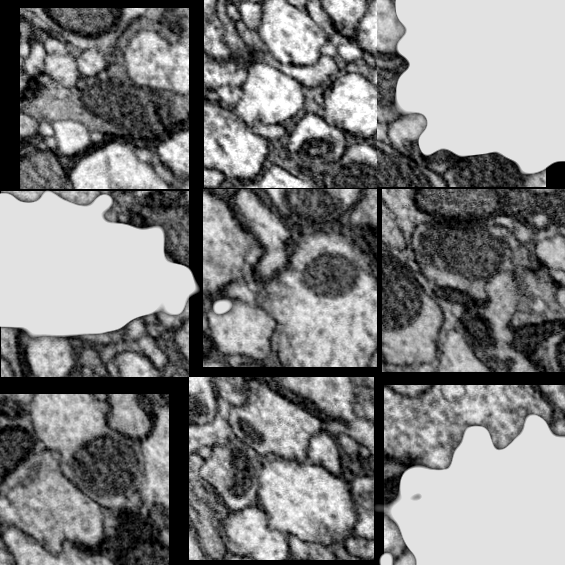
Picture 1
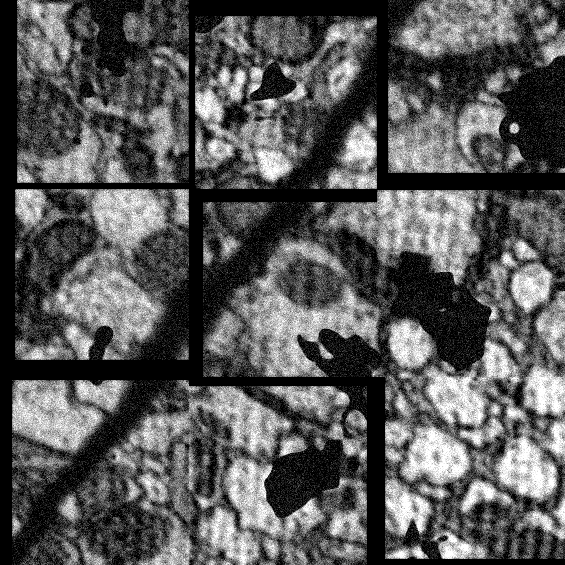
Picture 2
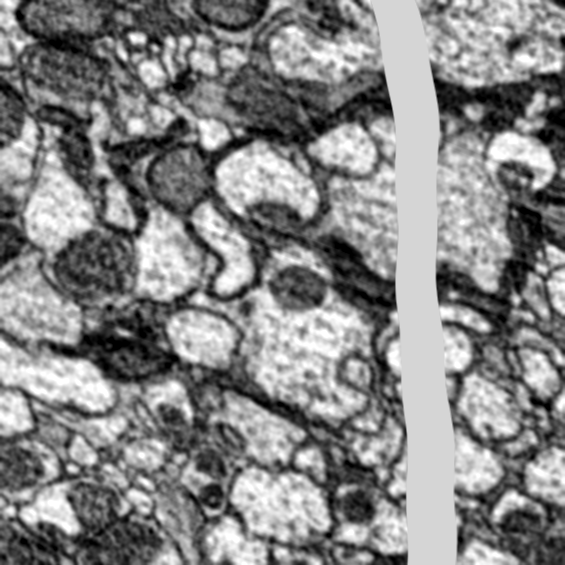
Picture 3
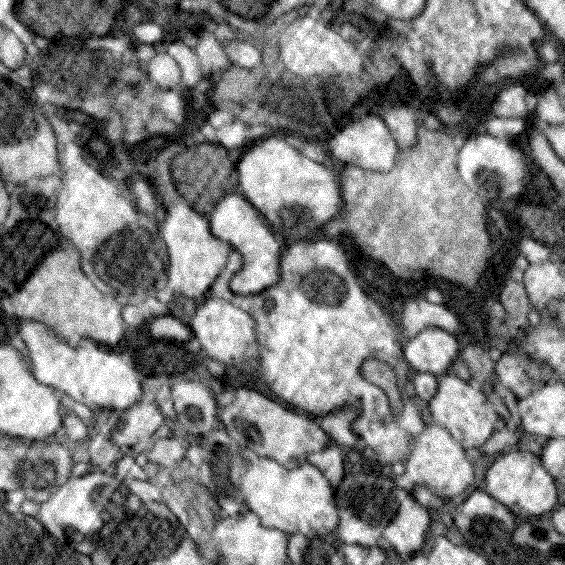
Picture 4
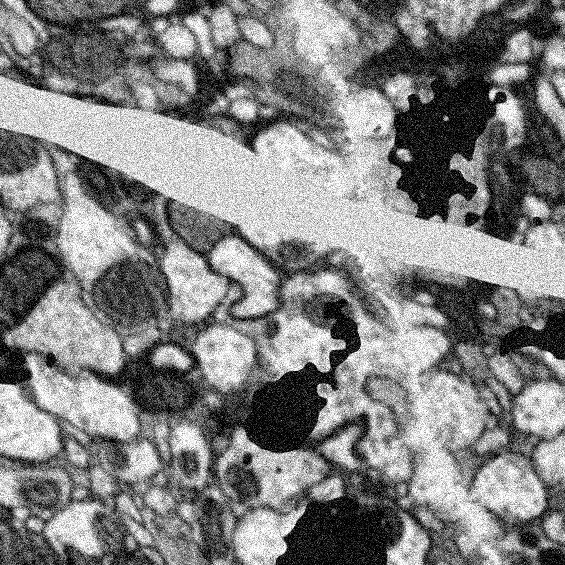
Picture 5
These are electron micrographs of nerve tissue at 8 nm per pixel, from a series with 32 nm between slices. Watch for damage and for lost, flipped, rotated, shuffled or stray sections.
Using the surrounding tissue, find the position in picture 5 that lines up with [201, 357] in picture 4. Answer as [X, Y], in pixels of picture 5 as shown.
[201, 389]

